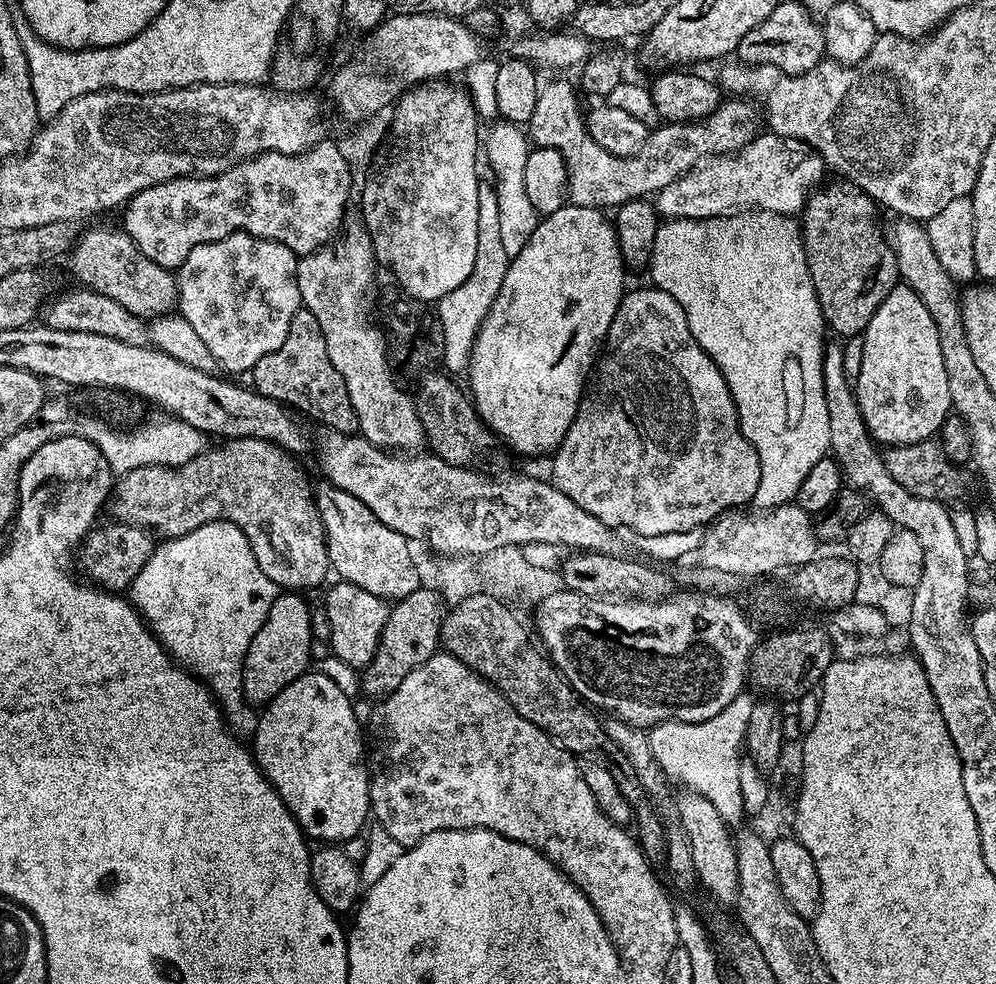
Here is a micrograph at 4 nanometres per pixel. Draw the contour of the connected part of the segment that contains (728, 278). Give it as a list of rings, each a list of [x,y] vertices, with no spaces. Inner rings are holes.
[[[759,210],[738,212],[734,216],[715,216],[705,220],[665,219],[654,238],[654,254],[646,268],[647,271],[652,271],[651,283],[655,287],[661,288],[666,294],[670,294],[670,298],[674,298],[678,302],[678,306],[682,306],[682,310],[686,314],[686,322],[690,322],[690,334],[694,334],[698,346],[702,346],[702,350],[706,350],[706,354],[710,356],[714,366],[718,366],[718,370],[722,370],[722,378],[726,378],[726,386],[730,390],[730,394],[734,398],[734,406],[738,410],[742,434],[752,443],[760,459],[760,481],[754,501],[755,507],[763,510],[793,503],[802,482],[806,482],[806,474],[810,474],[810,470],[814,470],[816,463],[829,455],[831,446],[830,414],[826,410],[824,375],[822,374],[822,362],[826,347],[826,339],[824,340],[826,321],[816,297],[814,282],[810,278],[801,225],[793,217]]]

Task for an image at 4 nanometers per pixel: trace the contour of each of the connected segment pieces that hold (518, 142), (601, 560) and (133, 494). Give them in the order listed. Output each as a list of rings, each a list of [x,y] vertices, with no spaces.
[[[500,120],[489,128],[491,129],[487,136],[485,134],[482,146],[484,151],[486,150],[486,160],[495,178],[493,178],[492,185],[498,198],[501,241],[508,258],[512,259],[526,246],[530,234],[534,232],[540,221],[539,215],[525,194],[523,182],[524,168],[526,168],[526,160],[528,160],[531,147],[525,131],[519,125]]]
[[[575,551],[565,555],[558,575],[564,579],[563,587],[570,592],[597,598],[619,598],[622,600],[663,600],[673,595],[674,580],[671,575],[659,572],[651,563],[638,564],[626,560],[625,555],[611,556],[605,552]]]
[[[238,437],[236,439],[225,439],[218,443],[217,448],[209,447],[207,450],[195,456],[190,462],[186,462],[181,468],[166,468],[154,466],[142,466],[135,468],[130,472],[125,472],[115,481],[114,487],[110,493],[110,508],[112,504],[112,512],[117,521],[121,524],[136,524],[140,528],[146,528],[153,533],[159,534],[161,537],[171,538],[181,536],[182,534],[190,534],[190,530],[198,530],[198,526],[206,526],[215,520],[225,520],[234,526],[238,526],[238,530],[242,530],[242,534],[246,534],[246,538],[250,542],[250,550],[254,550],[254,558],[258,558],[258,566],[262,569],[262,574],[266,574],[266,578],[270,578],[270,582],[276,584],[280,590],[304,590],[300,588],[316,588],[324,580],[324,575],[329,575],[330,565],[328,562],[328,546],[324,538],[324,524],[320,521],[320,513],[316,511],[316,501],[313,499],[314,492],[304,481],[302,473],[296,469],[296,464],[291,455],[276,443],[270,440],[263,440],[256,437]]]

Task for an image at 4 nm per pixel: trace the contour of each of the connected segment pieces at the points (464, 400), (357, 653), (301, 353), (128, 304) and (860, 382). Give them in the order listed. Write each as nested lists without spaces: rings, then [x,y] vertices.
[[[428,370],[414,391],[416,413],[422,422],[424,438],[430,452],[454,466],[479,469],[496,452],[498,438],[476,412],[469,393],[455,384],[447,371]]]
[[[336,582],[336,585],[324,596],[324,612],[328,615],[328,636],[332,639],[332,652],[344,664],[356,670],[363,670],[374,658],[374,650],[378,650],[378,642],[382,634],[382,626],[386,626],[389,605],[374,594],[362,590],[362,586]]]
[[[306,310],[294,314],[286,342],[282,342],[278,350],[266,354],[266,358],[258,358],[250,379],[251,387],[268,399],[288,406],[308,404],[309,410],[325,424],[325,429],[347,434],[359,429],[358,414],[354,414],[350,394],[346,394],[346,382],[342,382],[342,374],[334,370],[334,362],[330,362],[330,354],[326,354],[326,342],[318,321]]]
[[[92,228],[81,231],[77,241],[67,253],[66,261],[72,267],[79,283],[92,292],[106,295],[141,318],[153,318],[175,313],[176,278],[173,269],[150,262],[127,232],[112,228]]]
[[[897,282],[890,294],[882,298],[882,306],[874,310],[862,335],[862,370],[858,370],[854,391],[856,404],[860,407],[872,440],[880,446],[903,446],[933,439],[937,435],[935,432],[943,426],[948,412],[950,416],[953,407],[950,382],[946,382],[946,362],[942,362],[942,342],[938,326],[930,310],[926,310],[926,302],[918,298],[918,294],[909,284]]]

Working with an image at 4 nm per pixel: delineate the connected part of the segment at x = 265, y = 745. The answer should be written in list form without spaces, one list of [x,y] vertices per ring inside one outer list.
[[[315,670],[303,672],[298,679],[290,682],[290,686],[286,686],[286,690],[268,701],[260,712],[254,737],[256,765],[290,810],[300,831],[313,841],[343,842],[361,835],[369,823],[370,768],[366,763],[366,740],[360,737],[360,728],[362,732],[362,721],[356,716],[353,701],[348,701],[347,694],[326,673]]]

